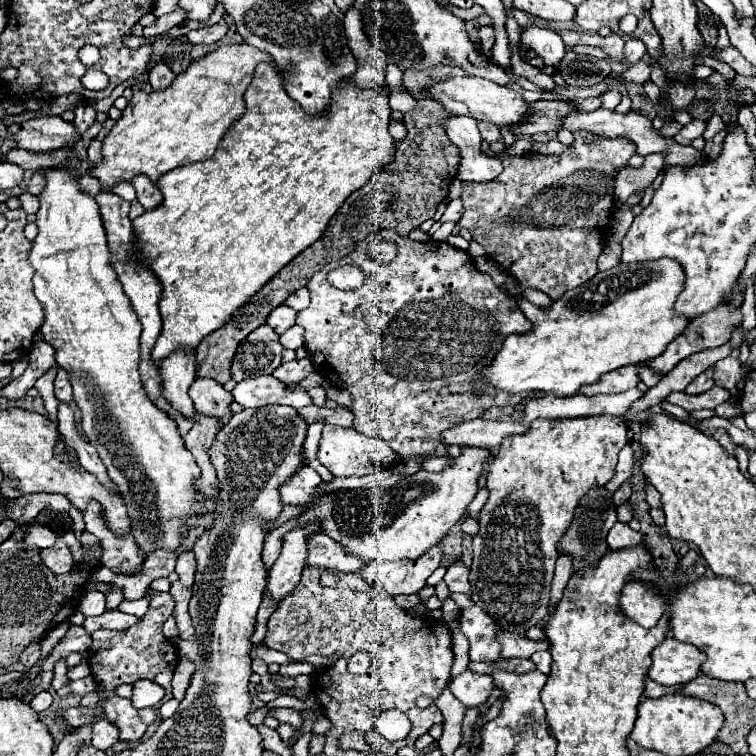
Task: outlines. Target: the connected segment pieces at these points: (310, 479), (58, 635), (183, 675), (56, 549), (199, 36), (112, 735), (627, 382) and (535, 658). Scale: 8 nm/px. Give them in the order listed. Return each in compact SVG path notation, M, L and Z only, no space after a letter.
M302 466L284 486L282 486L282 502L290 506L304 506L312 494L316 492L318 484L322 484L322 478L318 472L314 472L310 466Z
M62 622L62 624L58 624L58 628L52 628L52 630L46 634L46 638L40 642L40 646L42 646L42 656L40 656L40 658L48 656L48 652L52 652L52 648L66 636L68 628L70 628L70 622Z
M180 658L176 672L174 672L174 678L172 678L172 694L176 700L184 698L184 692L190 684L190 676L192 676L192 666L188 664L186 658Z
M60 540L54 546L42 550L40 554L42 554L42 562L56 574L64 574L74 566L74 558L70 554L70 548Z
M220 20L218 24L214 26L206 26L206 28L198 28L198 30L190 30L186 36L192 44L212 44L212 42L218 42L222 36L226 34L226 22Z
M98 720L92 726L92 746L98 750L108 750L118 740L118 728L110 720Z
M648 362L632 364L632 366L618 368L614 372L608 372L606 376L602 376L602 380L598 380L598 384L592 384L590 388L582 388L582 394L614 394L614 392L624 392L628 388L634 388L640 382L638 372L642 366L648 366Z
M548 650L532 654L532 656L530 656L530 660L536 664L536 668L538 668L540 672L544 672L544 674L548 674L548 672L550 672L550 664L552 664L552 658L550 658L550 652L548 652Z

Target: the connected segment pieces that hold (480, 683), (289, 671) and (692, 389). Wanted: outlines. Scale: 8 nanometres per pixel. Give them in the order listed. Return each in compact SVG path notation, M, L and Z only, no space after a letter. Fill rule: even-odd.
M466 670L464 674L456 676L448 686L452 694L462 702L462 706L470 710L470 708L480 708L488 700L494 688L494 680L490 676L478 676Z
M290 662L280 666L280 674L284 676L298 676L298 674L312 674L316 669L308 663Z
M710 366L706 372L702 372L698 378L694 378L694 382L686 388L686 392L688 394L702 394L712 386L714 386L714 368Z

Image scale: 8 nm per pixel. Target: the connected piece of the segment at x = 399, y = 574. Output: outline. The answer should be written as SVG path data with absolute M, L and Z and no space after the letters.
M438 546L430 548L426 556L418 560L400 560L400 562L384 562L384 564L366 564L358 570L366 578L368 584L378 586L390 596L406 596L422 590L426 586L426 578L438 568L442 560L442 550Z

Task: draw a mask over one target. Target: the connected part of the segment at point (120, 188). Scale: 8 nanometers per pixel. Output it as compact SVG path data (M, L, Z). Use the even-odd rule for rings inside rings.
M118 182L118 184L114 184L112 192L118 194L120 198L128 200L128 202L132 202L136 198L136 190L134 190L134 186L130 182Z

